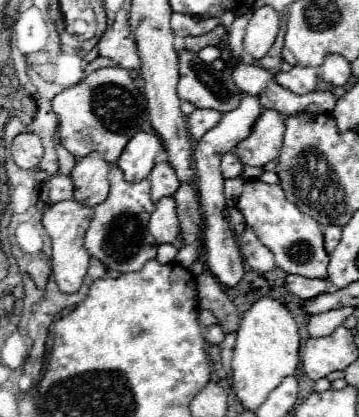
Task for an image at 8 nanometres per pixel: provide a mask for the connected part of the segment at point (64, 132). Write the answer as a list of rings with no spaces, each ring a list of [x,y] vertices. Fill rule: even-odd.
[[[107,67],[61,91],[53,99],[53,111],[59,117],[61,145],[69,153],[81,159],[87,153],[97,151],[107,163],[115,163],[123,153],[127,141],[141,129],[145,117],[145,97],[133,85],[129,71],[121,67]]]

